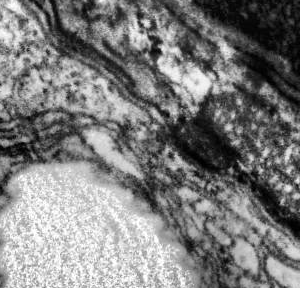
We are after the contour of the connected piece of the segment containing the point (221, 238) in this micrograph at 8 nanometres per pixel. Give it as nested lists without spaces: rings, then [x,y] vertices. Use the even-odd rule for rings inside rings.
[[[206,222],[206,232],[214,238],[214,242],[218,242],[222,248],[230,248],[232,246],[232,238],[220,228],[220,226],[216,226],[214,222]]]

